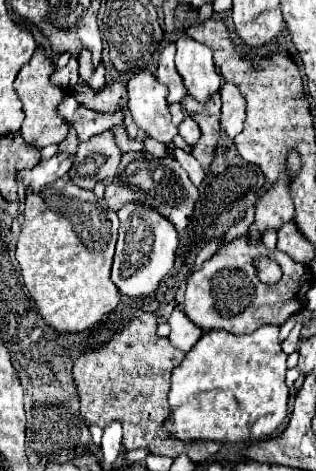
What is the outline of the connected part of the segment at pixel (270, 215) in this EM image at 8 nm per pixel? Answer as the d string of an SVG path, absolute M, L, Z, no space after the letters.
M288 154L290 176L288 178L280 178L274 184L274 188L268 190L266 196L262 196L258 200L256 214L254 214L254 224L250 224L250 230L246 234L250 244L260 242L266 230L270 230L270 228L280 230L286 222L292 220L294 206L292 206L292 200L290 200L290 194L288 194L288 180L296 172L296 168L300 168L298 154Z

